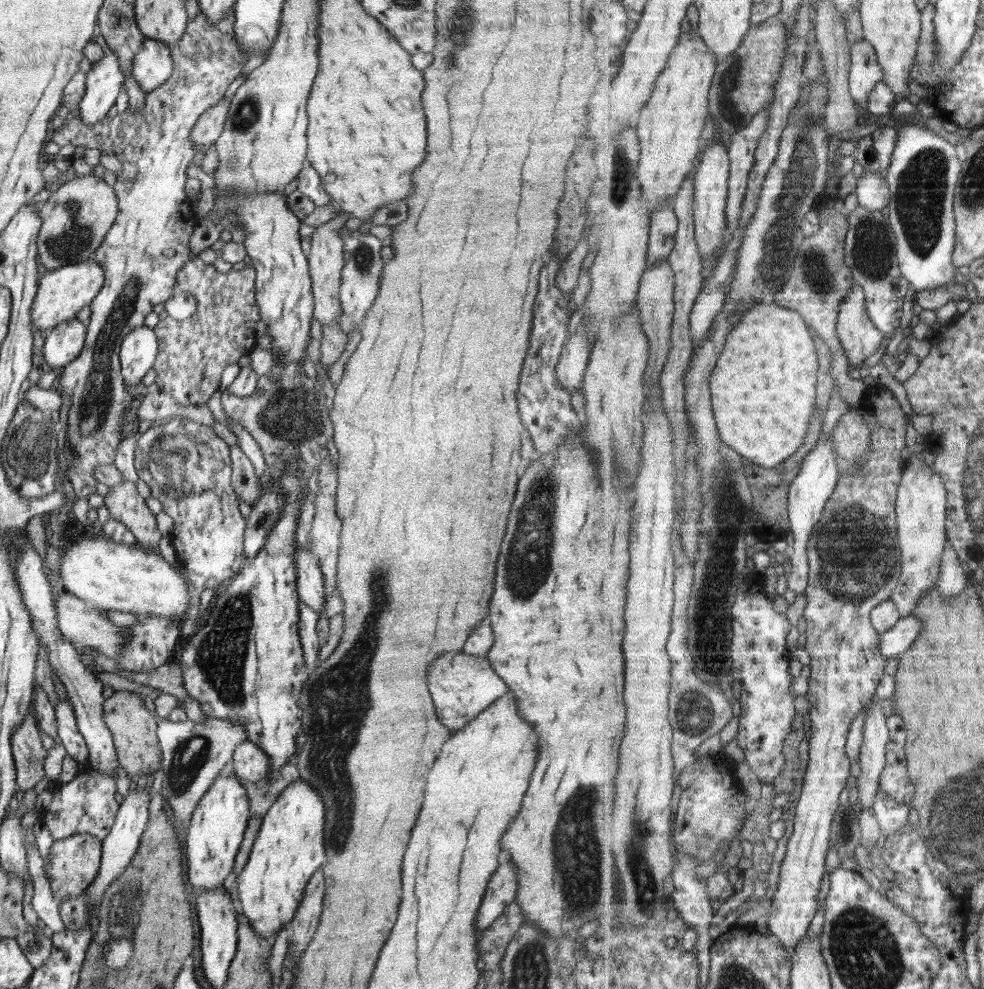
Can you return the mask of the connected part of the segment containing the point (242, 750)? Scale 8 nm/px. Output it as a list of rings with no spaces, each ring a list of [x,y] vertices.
[[[248,740],[240,743],[234,749],[232,760],[233,772],[242,778],[254,783],[269,781],[270,758],[268,754]]]

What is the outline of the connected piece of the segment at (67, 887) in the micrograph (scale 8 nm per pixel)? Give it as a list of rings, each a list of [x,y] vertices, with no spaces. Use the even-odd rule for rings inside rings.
[[[77,834],[54,841],[48,858],[43,860],[43,872],[55,902],[62,904],[72,901],[93,883],[101,866],[101,849],[102,841],[89,834]]]

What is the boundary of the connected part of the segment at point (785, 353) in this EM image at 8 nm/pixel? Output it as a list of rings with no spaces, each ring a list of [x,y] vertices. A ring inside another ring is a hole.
[[[775,301],[760,302],[750,309],[742,323],[729,334],[726,348],[714,372],[711,386],[714,388],[716,414],[720,420],[722,437],[753,463],[774,468],[796,455],[807,442],[811,432],[810,422],[819,408],[818,374],[821,370],[821,354],[818,354],[815,332],[806,317],[798,310]]]

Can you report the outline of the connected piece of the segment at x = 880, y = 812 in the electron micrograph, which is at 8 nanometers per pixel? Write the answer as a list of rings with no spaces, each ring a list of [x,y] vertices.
[[[880,789],[875,809],[886,836],[896,835],[902,831],[904,825],[910,825],[912,808],[912,804],[905,804],[886,793],[886,789]]]

